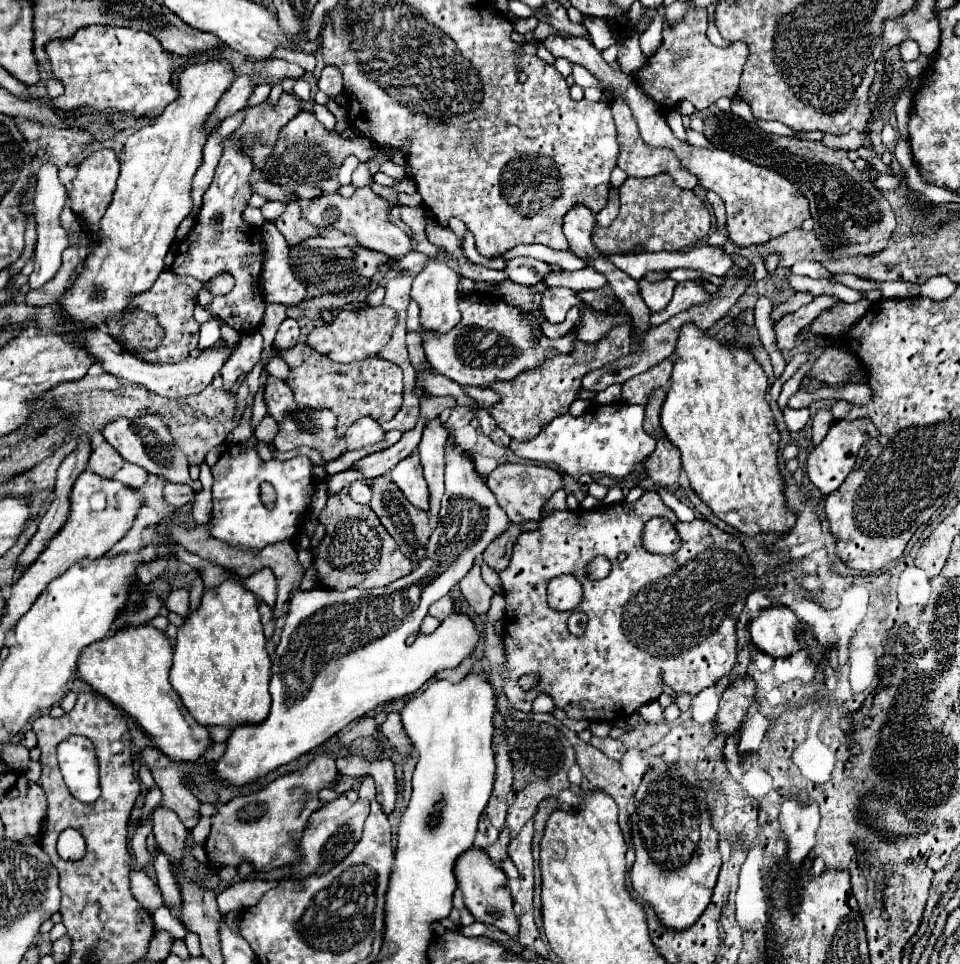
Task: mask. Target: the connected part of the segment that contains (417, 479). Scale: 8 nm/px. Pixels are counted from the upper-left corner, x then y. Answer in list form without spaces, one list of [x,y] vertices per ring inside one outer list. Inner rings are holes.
[[[410,454],[408,458],[404,458],[392,472],[392,482],[404,492],[404,496],[410,500],[412,506],[420,508],[420,510],[428,510],[430,506],[430,494],[428,494],[428,484],[424,480],[422,474],[422,466],[420,466],[420,458],[418,454]]]

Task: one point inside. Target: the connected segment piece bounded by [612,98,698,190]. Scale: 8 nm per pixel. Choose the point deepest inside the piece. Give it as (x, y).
(637, 159)

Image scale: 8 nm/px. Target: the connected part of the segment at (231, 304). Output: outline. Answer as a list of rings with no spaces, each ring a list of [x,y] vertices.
[[[232,138],[224,140],[224,154],[216,166],[214,180],[204,194],[202,208],[198,212],[196,224],[192,232],[178,244],[176,260],[168,268],[174,274],[190,274],[198,278],[202,284],[210,282],[214,276],[226,272],[234,276],[234,288],[224,294],[216,296],[208,290],[200,290],[198,304],[212,314],[220,316],[230,328],[240,334],[248,334],[250,330],[258,330],[258,324],[264,316],[266,302],[260,296],[260,270],[262,270],[262,236],[248,236],[252,226],[242,220],[242,212],[248,206],[252,196],[250,178],[252,178],[252,160],[242,156],[242,150],[236,148]]]

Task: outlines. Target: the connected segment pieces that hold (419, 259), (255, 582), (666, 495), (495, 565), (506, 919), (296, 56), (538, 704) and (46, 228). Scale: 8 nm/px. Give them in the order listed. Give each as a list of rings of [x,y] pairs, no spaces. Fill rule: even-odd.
[[[410,252],[408,258],[392,260],[392,264],[394,264],[396,268],[406,268],[406,270],[412,272],[412,274],[418,274],[418,272],[426,266],[426,262],[428,262],[428,258],[426,258],[424,254],[420,254],[420,252]]]
[[[262,568],[256,574],[248,576],[248,578],[240,578],[240,582],[244,584],[246,590],[250,590],[258,600],[266,602],[268,606],[276,604],[276,578],[272,574],[272,570]]]
[[[660,490],[658,493],[661,496],[663,502],[674,511],[680,521],[691,522],[693,519],[695,519],[693,510],[681,503],[672,492]]]
[[[540,520],[538,522],[526,522],[526,524],[510,524],[508,526],[508,530],[502,534],[502,536],[498,536],[486,550],[484,550],[484,562],[492,568],[492,570],[496,570],[496,572],[500,572],[506,564],[508,564],[508,558],[512,556],[512,546],[514,546],[514,542],[516,542],[516,538],[524,532],[524,530],[536,530],[536,526],[540,524]]]
[[[472,848],[466,854],[462,854],[462,858],[458,858],[454,872],[458,878],[458,888],[464,894],[464,904],[470,910],[470,914],[476,920],[480,920],[484,924],[492,924],[498,930],[506,932],[510,938],[514,938],[518,934],[518,920],[516,920],[516,914],[512,910],[514,902],[510,896],[508,878],[498,866],[494,866],[490,856],[484,850]]]
[[[278,48],[278,50],[275,50],[274,52],[274,58],[297,63],[303,67],[306,72],[312,72],[316,67],[315,56],[298,49],[292,50],[288,48]]]
[[[546,694],[537,696],[532,704],[532,712],[534,713],[552,712],[554,708],[553,700]]]
[[[52,162],[42,164],[36,170],[36,192],[34,192],[34,218],[36,218],[36,230],[38,230],[38,244],[36,244],[36,252],[34,252],[34,272],[30,274],[30,288],[42,288],[50,278],[54,278],[54,274],[60,268],[60,258],[64,248],[70,246],[68,242],[68,234],[62,228],[60,222],[60,212],[66,204],[66,188],[58,178],[58,166]]]

